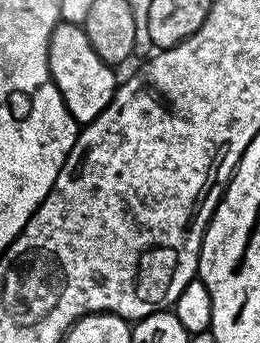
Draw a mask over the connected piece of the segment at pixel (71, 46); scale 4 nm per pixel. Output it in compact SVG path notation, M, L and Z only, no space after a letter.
M59 20L49 30L46 54L54 88L60 91L71 119L82 127L91 125L102 114L104 107L108 107L108 103L114 98L114 92L118 90L120 77L114 74L117 72L96 53L81 24Z

